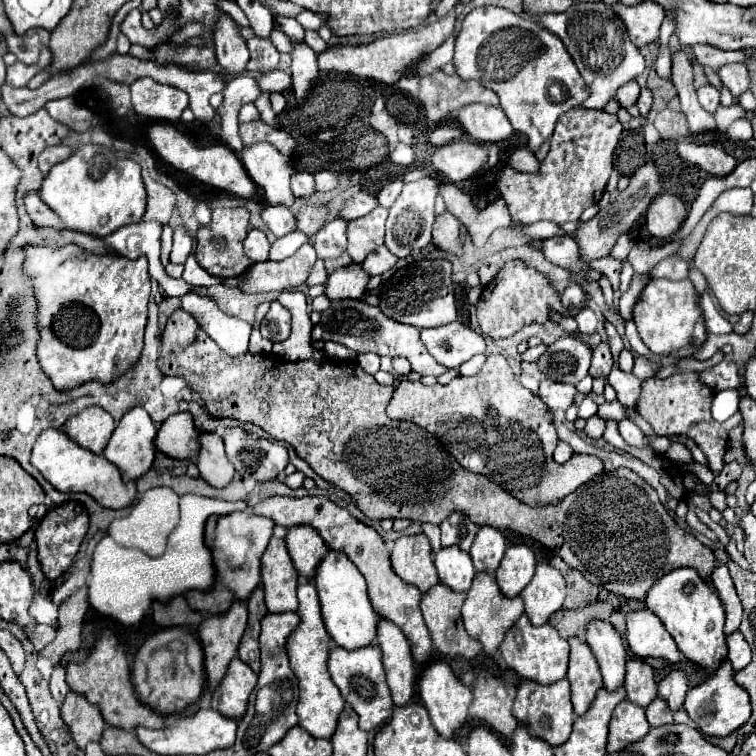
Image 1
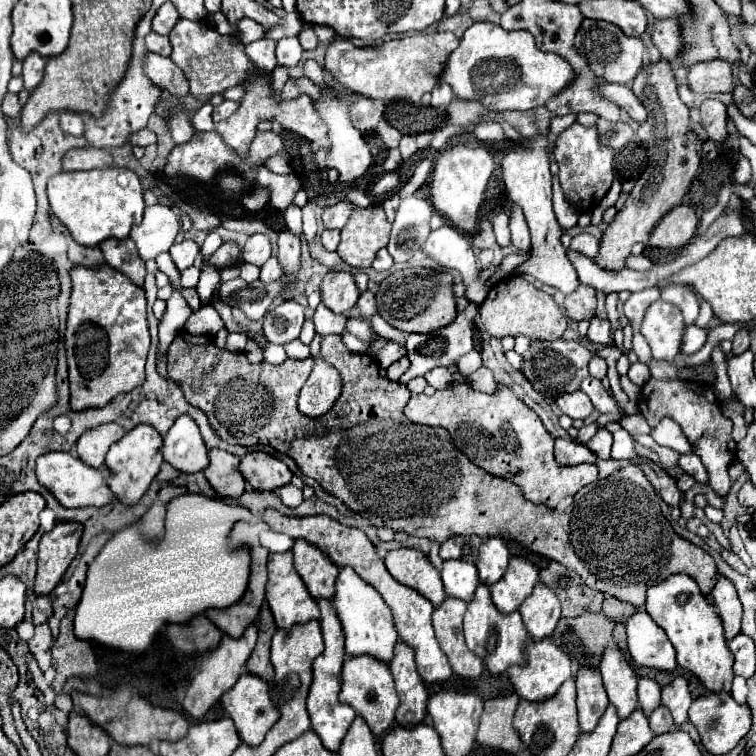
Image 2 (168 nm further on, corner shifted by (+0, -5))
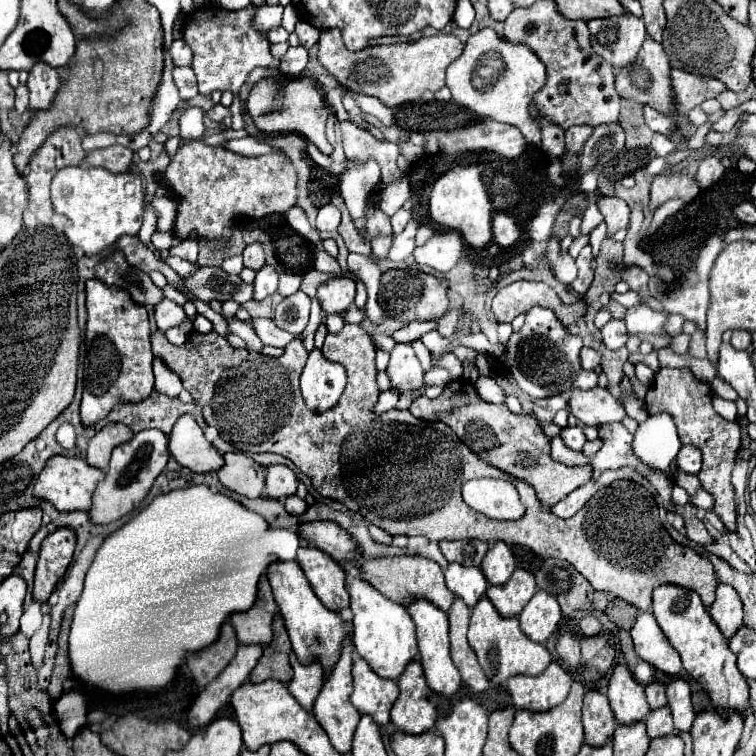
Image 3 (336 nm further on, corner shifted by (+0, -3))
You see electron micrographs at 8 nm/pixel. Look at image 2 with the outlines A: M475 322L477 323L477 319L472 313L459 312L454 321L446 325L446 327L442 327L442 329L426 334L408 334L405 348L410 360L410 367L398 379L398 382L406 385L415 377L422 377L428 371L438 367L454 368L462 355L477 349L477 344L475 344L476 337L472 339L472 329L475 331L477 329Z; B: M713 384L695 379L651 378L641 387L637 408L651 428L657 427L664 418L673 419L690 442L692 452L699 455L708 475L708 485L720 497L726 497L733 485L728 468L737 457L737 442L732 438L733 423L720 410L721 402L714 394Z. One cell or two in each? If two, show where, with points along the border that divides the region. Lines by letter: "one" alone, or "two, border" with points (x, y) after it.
A: one
B: one

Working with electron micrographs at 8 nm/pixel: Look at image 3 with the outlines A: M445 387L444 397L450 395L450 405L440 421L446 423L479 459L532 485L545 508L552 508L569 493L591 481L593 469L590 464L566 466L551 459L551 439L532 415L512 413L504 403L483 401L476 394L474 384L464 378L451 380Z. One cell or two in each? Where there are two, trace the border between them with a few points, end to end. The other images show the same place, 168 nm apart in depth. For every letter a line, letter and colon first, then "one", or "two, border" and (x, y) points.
A: one

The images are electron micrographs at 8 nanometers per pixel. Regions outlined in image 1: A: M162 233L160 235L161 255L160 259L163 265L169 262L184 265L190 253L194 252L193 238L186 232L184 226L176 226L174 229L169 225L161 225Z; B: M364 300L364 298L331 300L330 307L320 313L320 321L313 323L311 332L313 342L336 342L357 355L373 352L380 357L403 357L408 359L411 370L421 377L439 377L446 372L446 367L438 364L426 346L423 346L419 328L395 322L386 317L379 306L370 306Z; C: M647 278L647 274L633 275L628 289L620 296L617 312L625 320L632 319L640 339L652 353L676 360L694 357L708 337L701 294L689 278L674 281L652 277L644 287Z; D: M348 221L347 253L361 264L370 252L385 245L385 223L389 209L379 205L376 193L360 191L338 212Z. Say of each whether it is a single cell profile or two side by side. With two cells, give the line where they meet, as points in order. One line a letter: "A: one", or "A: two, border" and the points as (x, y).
A: two, border (173, 229), (172, 245), (168, 256), (169, 261)
B: one
C: two, border (645, 287), (639, 293), (633, 305), (632, 318)
D: two, border (378, 204), (373, 210), (362, 217), (355, 217), (348, 221)

